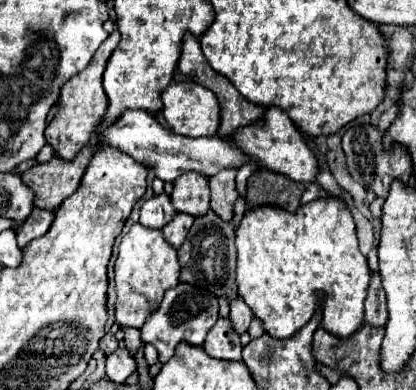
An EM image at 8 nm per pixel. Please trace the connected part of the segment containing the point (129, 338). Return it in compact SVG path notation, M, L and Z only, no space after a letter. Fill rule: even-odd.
M120 326L120 330L124 332L124 344L126 348L132 352L132 356L136 354L136 350L142 346L142 338L140 338L140 330L138 328L128 328L128 326Z

